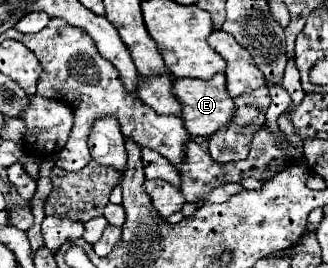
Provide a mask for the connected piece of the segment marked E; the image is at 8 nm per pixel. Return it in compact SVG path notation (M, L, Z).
M224 73L214 75L210 81L174 79L174 95L182 103L182 119L184 119L184 125L188 127L188 133L192 137L196 137L196 135L210 137L210 135L214 135L224 123L230 123L232 115L236 113L234 99L226 91L226 77L224 77Z

